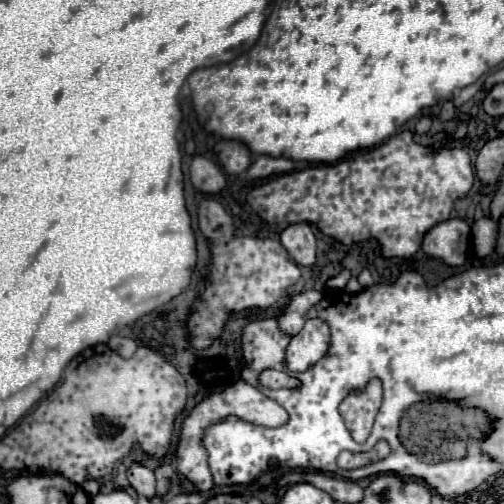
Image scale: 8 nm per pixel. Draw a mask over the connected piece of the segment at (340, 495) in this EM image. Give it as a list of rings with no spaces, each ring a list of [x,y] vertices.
[[[305,472],[297,476],[295,474],[289,476],[289,482],[301,482],[301,480],[325,490],[337,502],[359,502],[363,494],[363,488],[357,482],[337,478],[331,474],[323,474],[323,472]]]

